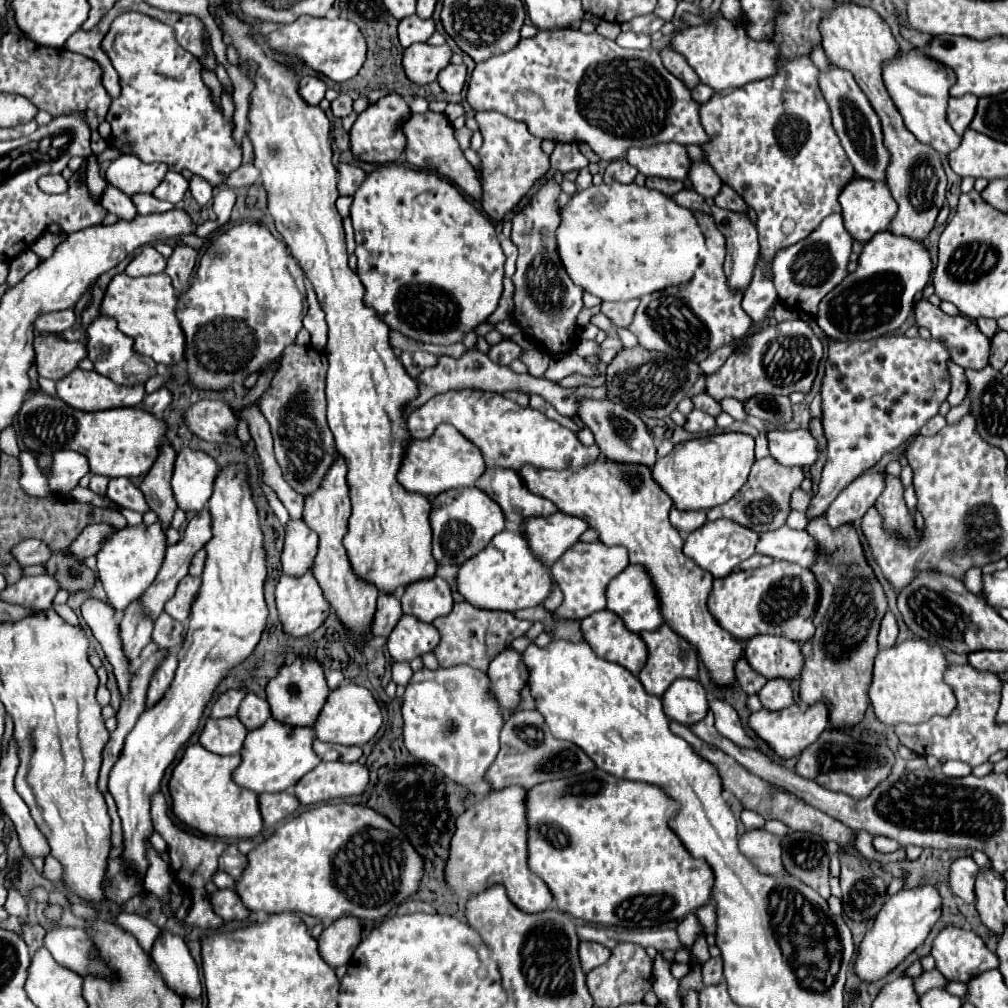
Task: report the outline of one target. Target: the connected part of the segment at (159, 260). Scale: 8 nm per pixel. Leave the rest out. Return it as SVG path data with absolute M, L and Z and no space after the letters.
M144 247L142 253L130 261L124 273L130 277L142 277L142 275L164 273L164 269L166 269L166 259L154 247Z

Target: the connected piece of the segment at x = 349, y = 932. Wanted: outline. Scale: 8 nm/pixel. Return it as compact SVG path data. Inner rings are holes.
M342 917L340 921L330 923L318 937L320 955L328 965L340 967L352 959L356 945L360 945L364 933L364 921L356 917Z

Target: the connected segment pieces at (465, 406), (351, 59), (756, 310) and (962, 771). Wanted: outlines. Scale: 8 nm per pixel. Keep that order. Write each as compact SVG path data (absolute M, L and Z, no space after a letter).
M446 391L428 399L420 409L408 415L408 431L416 439L426 439L440 423L454 425L466 439L470 439L484 455L486 467L504 467L518 471L524 465L538 469L568 471L580 465L590 465L598 459L598 447L586 447L578 437L562 427L558 421L536 413L532 407L520 407L518 403L502 397L494 391Z
M300 17L290 25L282 25L280 29L266 35L266 43L272 51L278 53L296 53L296 57L310 69L326 75L332 81L348 81L352 79L364 59L366 59L366 41L360 29L348 19L318 19L318 17Z
M758 259L752 285L744 293L742 307L752 317L752 325L760 325L768 319L770 309L778 303L778 293L772 285L772 281L764 275L764 261Z
M946 761L942 765L942 773L950 775L950 777L962 777L962 775L970 775L972 767L964 761Z

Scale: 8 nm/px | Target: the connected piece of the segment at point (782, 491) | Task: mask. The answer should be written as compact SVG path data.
M764 457L764 459L758 459L754 465L752 465L752 473L744 485L744 489L740 489L740 493L736 493L736 497L732 497L732 501L724 503L722 507L716 507L716 509L710 509L706 515L710 521L716 521L716 519L732 519L756 533L764 533L764 531L772 531L772 529L778 529L786 523L786 515L790 513L790 493L802 483L804 479L804 473L800 467L784 467L780 465L774 457Z

